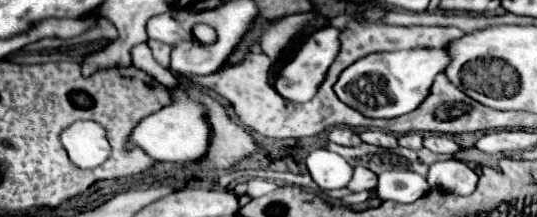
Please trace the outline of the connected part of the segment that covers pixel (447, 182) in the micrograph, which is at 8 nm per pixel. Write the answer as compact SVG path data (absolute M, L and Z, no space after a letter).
M448 159L434 163L428 171L430 189L442 189L456 195L470 195L476 189L478 175L462 161Z

